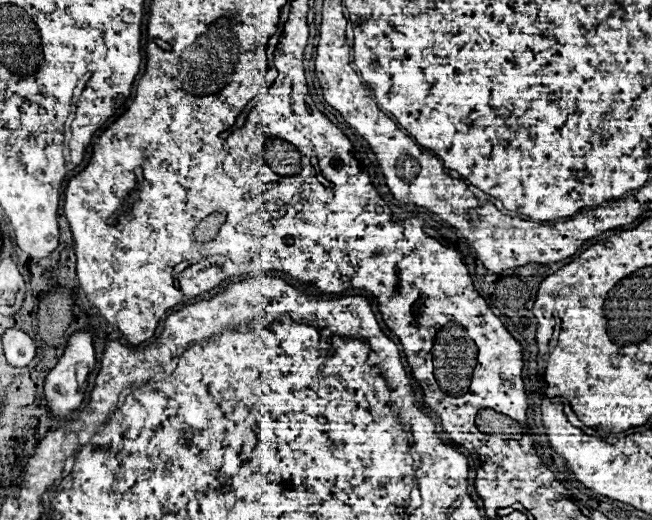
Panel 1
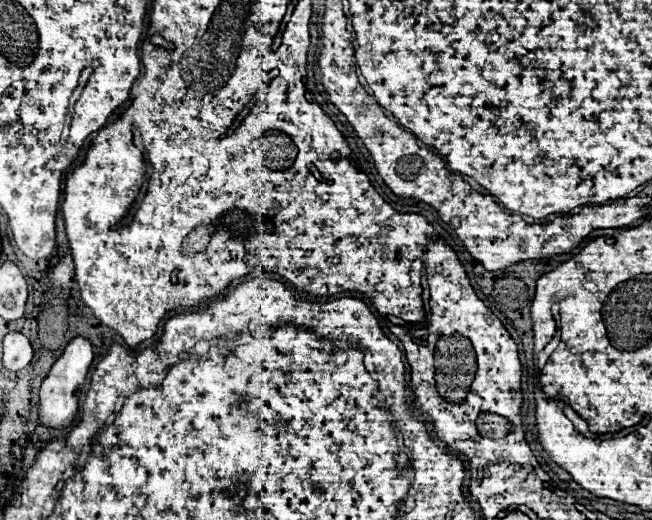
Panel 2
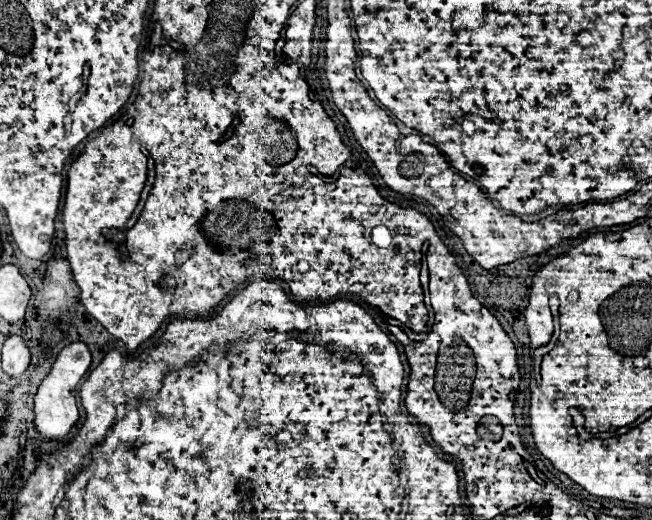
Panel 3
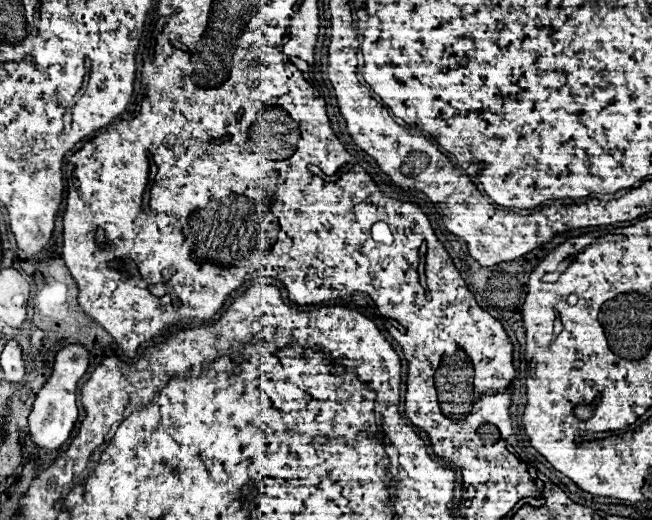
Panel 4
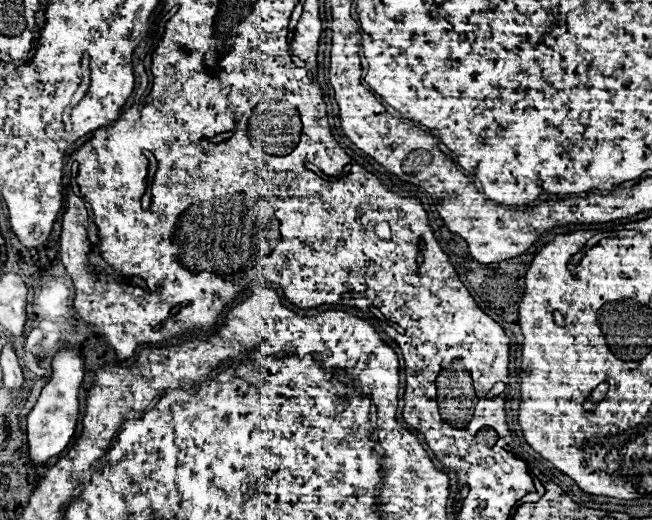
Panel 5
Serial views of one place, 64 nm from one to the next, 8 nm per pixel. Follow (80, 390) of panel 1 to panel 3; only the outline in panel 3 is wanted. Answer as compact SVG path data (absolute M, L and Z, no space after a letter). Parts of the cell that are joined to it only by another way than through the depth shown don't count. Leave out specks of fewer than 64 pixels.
M72 342L58 354L50 374L42 380L38 394L34 398L34 404L36 404L34 406L34 426L42 438L62 440L70 432L70 428L78 422L80 414L78 414L78 406L76 406L76 388L78 388L82 376L86 374L86 370L90 368L90 362L92 362L92 356L84 342Z

